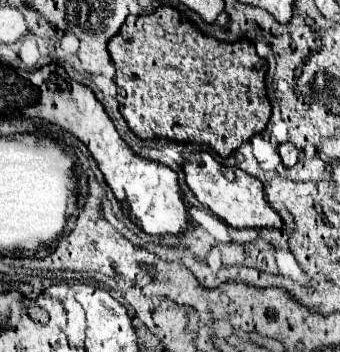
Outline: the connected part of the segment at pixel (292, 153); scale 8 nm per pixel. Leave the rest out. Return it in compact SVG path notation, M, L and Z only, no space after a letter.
M290 141L282 143L282 145L278 147L278 151L280 151L282 163L284 163L286 167L292 167L292 165L296 165L296 161L298 161L298 149L296 149L296 147L294 147Z

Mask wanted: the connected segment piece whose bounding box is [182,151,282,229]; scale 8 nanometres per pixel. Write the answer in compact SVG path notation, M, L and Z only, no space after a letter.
M200 151L184 159L182 171L186 175L186 185L190 187L194 197L228 225L236 229L240 227L282 227L278 213L266 203L264 185L256 177L244 173L242 169L220 165L216 159L212 159L210 153Z

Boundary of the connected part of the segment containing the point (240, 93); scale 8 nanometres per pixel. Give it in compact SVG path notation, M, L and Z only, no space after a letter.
M170 5L158 7L150 15L128 15L122 29L108 41L110 57L116 65L116 85L120 113L140 139L172 139L208 143L220 157L234 153L252 135L264 131L272 105L266 97L266 59L256 55L254 43L246 37L224 43L200 33L188 17Z

